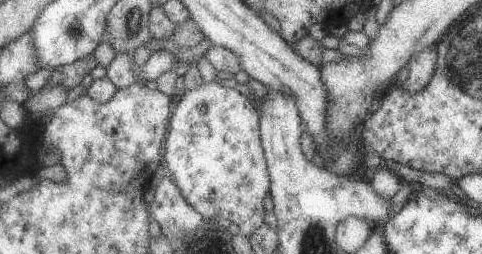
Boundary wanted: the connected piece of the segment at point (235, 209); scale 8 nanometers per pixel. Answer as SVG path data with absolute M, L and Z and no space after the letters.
M213 79L209 82L202 82L199 86L185 90L180 96L180 99L172 105L171 116L169 119L168 133L165 135L165 139L162 143L164 147L164 153L161 154L161 165L166 167L168 174L174 180L176 187L181 191L186 203L192 206L205 220L211 219L229 219L232 221L233 230L237 230L238 233L244 237L249 238L263 222L263 217L266 211L262 206L262 198L266 193L269 193L269 175L266 169L263 149L259 138L259 111L256 109L254 103L239 93L238 90L230 87L224 87L220 85L217 79Z

